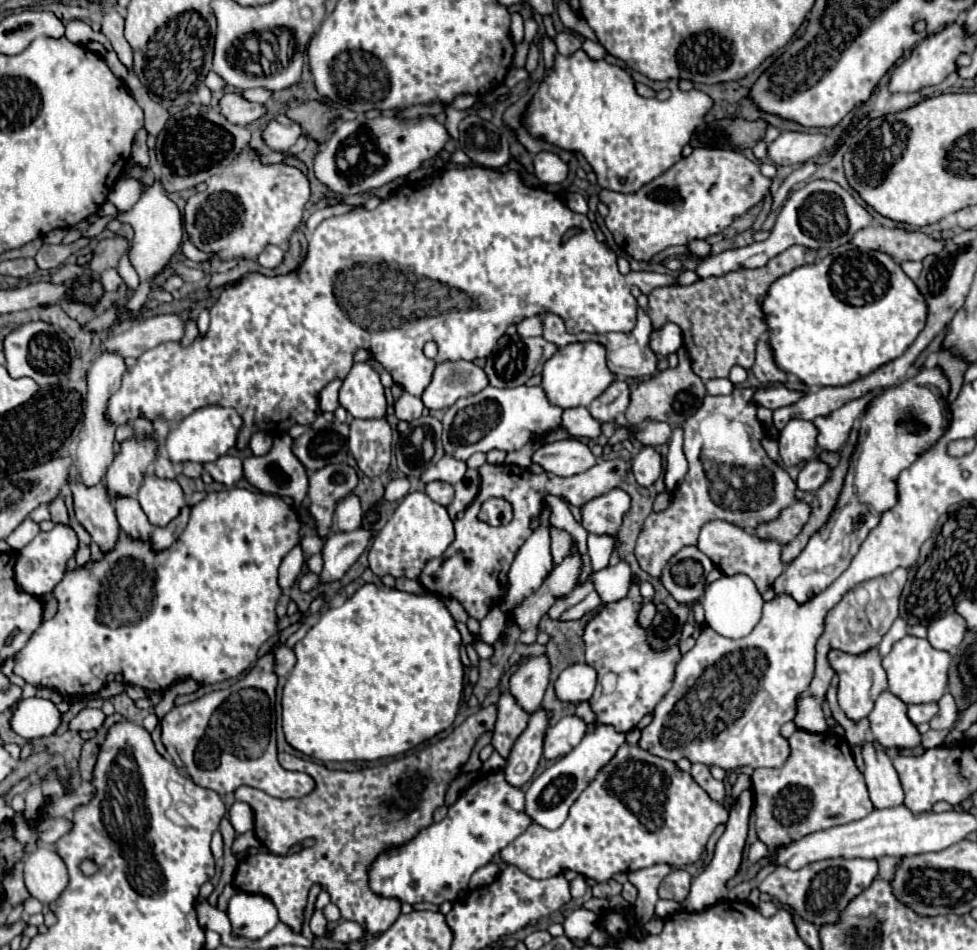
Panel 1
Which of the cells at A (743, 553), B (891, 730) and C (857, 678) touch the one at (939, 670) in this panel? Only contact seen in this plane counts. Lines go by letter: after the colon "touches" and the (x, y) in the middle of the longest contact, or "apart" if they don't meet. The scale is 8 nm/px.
A: apart
B: touches (897, 696)
C: touches (885, 672)

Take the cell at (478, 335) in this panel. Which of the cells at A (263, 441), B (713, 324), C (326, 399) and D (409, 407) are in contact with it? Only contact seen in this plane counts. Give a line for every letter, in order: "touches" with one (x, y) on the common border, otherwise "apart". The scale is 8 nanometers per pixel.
A: touches (256, 431)
B: touches (661, 286)
C: touches (322, 389)
D: touches (412, 394)

